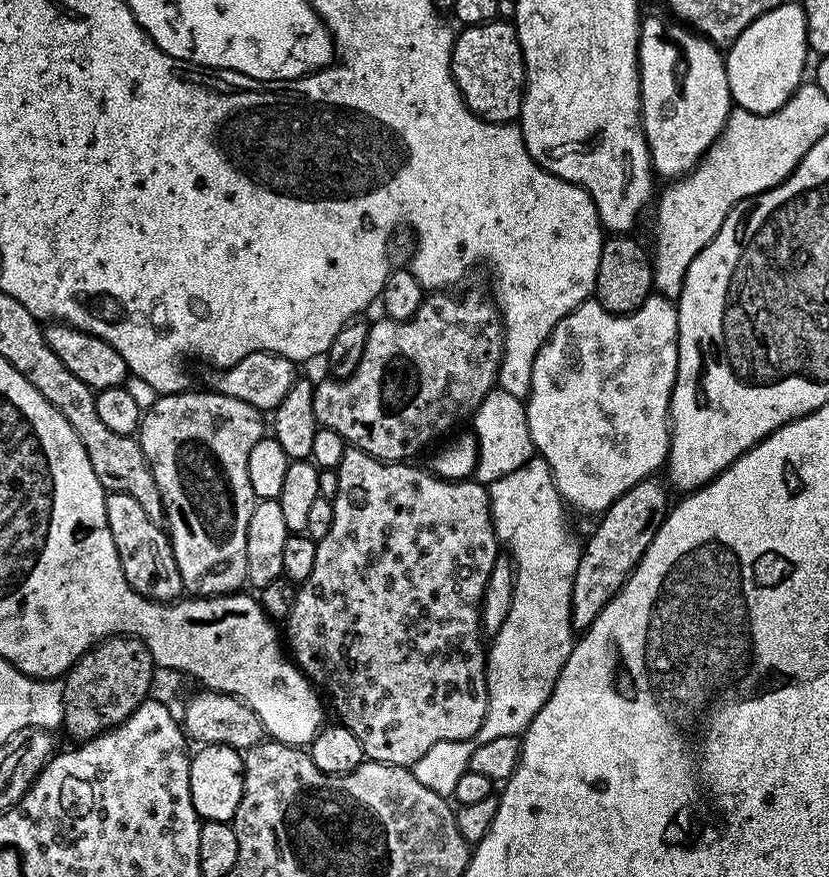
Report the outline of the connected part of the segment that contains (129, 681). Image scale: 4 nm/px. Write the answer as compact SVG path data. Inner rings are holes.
M108 636L95 644L89 652L82 654L78 662L63 677L64 689L64 722L63 731L73 736L73 741L83 742L100 736L110 728L124 723L124 719L134 711L140 703L149 699L152 688L152 672L154 665L148 647L136 636Z

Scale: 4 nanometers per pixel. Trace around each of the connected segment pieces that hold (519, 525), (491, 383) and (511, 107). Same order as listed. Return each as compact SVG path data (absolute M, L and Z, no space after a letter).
M533 455L524 465L487 485L487 490L488 500L492 503L492 525L496 531L496 539L501 545L508 544L512 551L510 559L516 570L516 585L514 598L510 602L510 614L491 637L492 644L490 640L490 647L486 652L484 669L488 705L486 718L478 734L458 742L438 742L438 746L430 746L430 750L426 750L426 754L422 754L422 758L418 758L418 762L411 767L414 778L418 778L422 786L445 798L451 798L454 794L458 778L462 778L462 774L468 771L470 757L474 755L474 750L478 750L478 746L482 746L482 742L490 742L493 738L520 736L527 730L534 714L538 714L538 710L546 706L546 698L550 698L558 682L558 674L566 658L572 653L574 643L570 594L574 570L578 570L582 544L579 539L576 541L572 537L571 530L564 525L566 505L560 499L550 466L541 456Z
M472 288L469 292L462 293L459 300L456 296L448 296L452 294L449 294L447 291L436 290L431 294L425 295L424 301L420 303L418 310L414 314L414 318L409 320L380 318L377 324L373 323L368 329L366 351L362 354L362 362L358 362L358 370L354 370L354 374L350 374L350 378L345 380L325 378L321 384L317 383L313 387L314 418L317 425L321 429L333 428L342 439L348 440L344 442L347 442L351 447L361 448L366 454L373 456L375 460L404 462L409 458L416 458L412 456L418 455L427 444L433 443L432 445L435 445L441 438L447 437L453 431L451 428L459 420L466 419L467 421L469 418L472 418L488 392L497 387L500 359L504 353L504 323L500 320L500 310L496 307L495 299L487 291L485 292L479 292L478 289Z
M487 20L485 24L469 24L455 33L452 42L452 77L464 95L466 106L474 115L491 124L519 121L524 101L524 68L522 46L518 42L515 23Z

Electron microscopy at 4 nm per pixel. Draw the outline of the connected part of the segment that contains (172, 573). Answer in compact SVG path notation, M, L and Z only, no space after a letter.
M108 492L105 495L106 522L110 526L110 534L114 538L114 550L118 550L118 562L122 562L122 574L126 574L126 582L138 594L145 596L147 600L171 602L184 592L182 574L178 574L178 562L174 562L172 544L168 541L168 533L161 525L150 522L150 514L142 511L142 506L130 494L121 492Z

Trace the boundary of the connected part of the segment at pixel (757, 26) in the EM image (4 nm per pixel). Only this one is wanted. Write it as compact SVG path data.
M785 2L754 18L732 44L727 45L726 74L733 105L759 116L769 116L795 94L804 76L804 63L810 57L806 14L803 3Z

